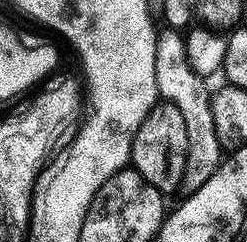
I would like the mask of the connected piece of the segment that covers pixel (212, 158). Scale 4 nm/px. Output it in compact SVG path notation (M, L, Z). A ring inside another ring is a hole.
M168 27L158 34L155 43L155 78L157 87L167 85L167 93L171 93L171 97L179 97L177 105L183 105L181 115L187 113L185 127L191 125L191 139L187 148L187 162L182 183L182 188L190 191L201 187L201 183L205 183L205 179L209 179L209 175L215 173L215 169L225 156L225 151L219 145L217 131L213 127L213 117L207 117L207 109L203 109L203 113L199 113L199 109L191 109L191 105L195 105L195 97L199 97L199 93L191 93L191 89L195 89L195 78L198 76L191 77L187 69L183 69L183 73L175 69L175 65L179 65L179 57L187 57L187 53L179 53L179 42L182 39L183 37L176 30Z

